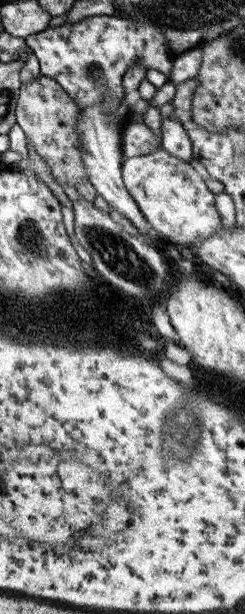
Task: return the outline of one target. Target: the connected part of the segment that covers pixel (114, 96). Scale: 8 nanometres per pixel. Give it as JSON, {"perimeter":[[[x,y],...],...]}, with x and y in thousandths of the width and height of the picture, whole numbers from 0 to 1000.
{"perimeter":[[[363,26],[314,37],[261,37],[233,46],[196,42],[176,52],[143,54],[106,62],[106,73],[127,78],[139,91],[155,94],[163,117],[196,127],[220,129],[306,163],[331,176],[331,187],[314,195],[314,215],[322,215],[322,239],[331,241],[331,259],[351,275],[359,295],[396,309],[445,336],[473,339],[502,349],[600,391],[592,383],[616,368],[596,362],[588,350],[571,345],[555,327],[531,319],[498,295],[498,269],[506,262],[494,248],[494,220],[514,197],[490,192],[482,181],[502,178],[494,161],[510,155],[498,125],[522,109],[547,103],[571,103],[592,114],[608,111],[653,116],[682,127],[698,125],[706,101],[727,88],[698,85],[661,50],[608,36],[539,36],[527,29],[482,29],[478,26]]]}

